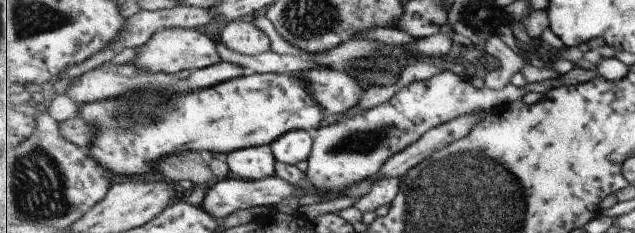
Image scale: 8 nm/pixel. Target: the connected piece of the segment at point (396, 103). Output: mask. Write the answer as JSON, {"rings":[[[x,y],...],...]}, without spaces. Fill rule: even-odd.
{"rings":[[[443,71],[428,80],[413,82],[375,108],[315,130],[313,152],[306,171],[308,180],[326,194],[330,191],[333,194],[341,193],[355,183],[374,177],[392,156],[403,152],[424,134],[443,123],[478,111],[497,110],[514,100],[521,100],[529,92],[546,94],[550,89],[570,86],[562,84],[564,76],[566,74],[523,87],[516,87],[511,83],[507,88],[498,91],[486,86],[482,89],[476,88],[470,82],[469,75],[462,77],[452,71]]]}

